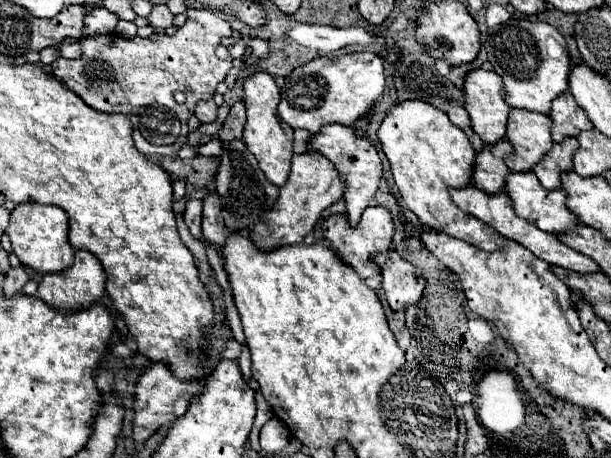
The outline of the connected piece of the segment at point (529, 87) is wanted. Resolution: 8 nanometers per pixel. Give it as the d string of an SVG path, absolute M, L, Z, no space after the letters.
M512 18L506 24L490 28L484 46L492 70L502 78L504 100L512 108L548 114L550 102L568 90L568 74L572 64L566 40L554 26L526 18Z

